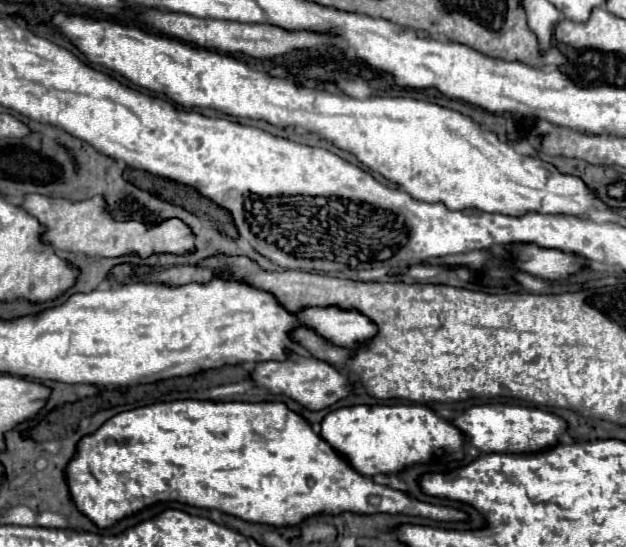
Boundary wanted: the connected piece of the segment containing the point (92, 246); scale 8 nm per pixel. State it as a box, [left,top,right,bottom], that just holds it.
[22,194,196,258]

